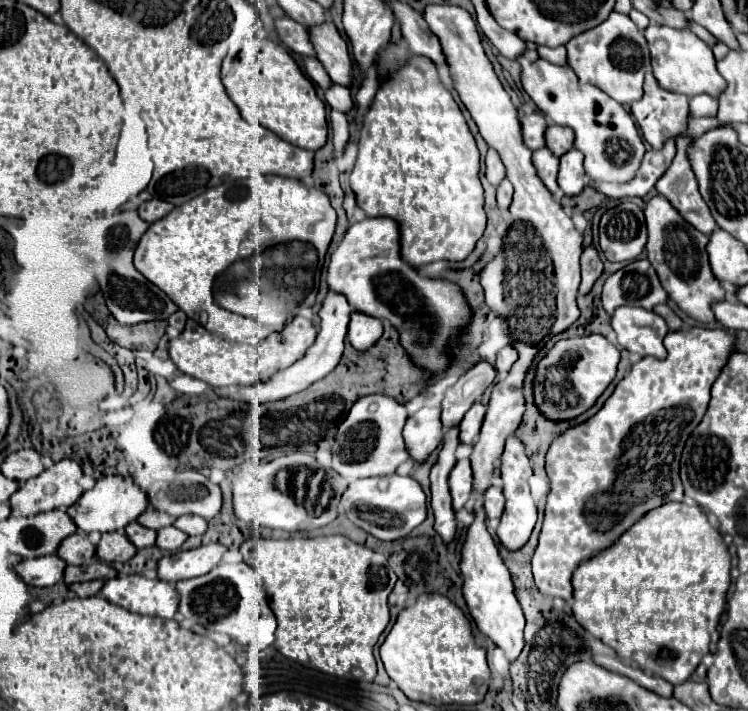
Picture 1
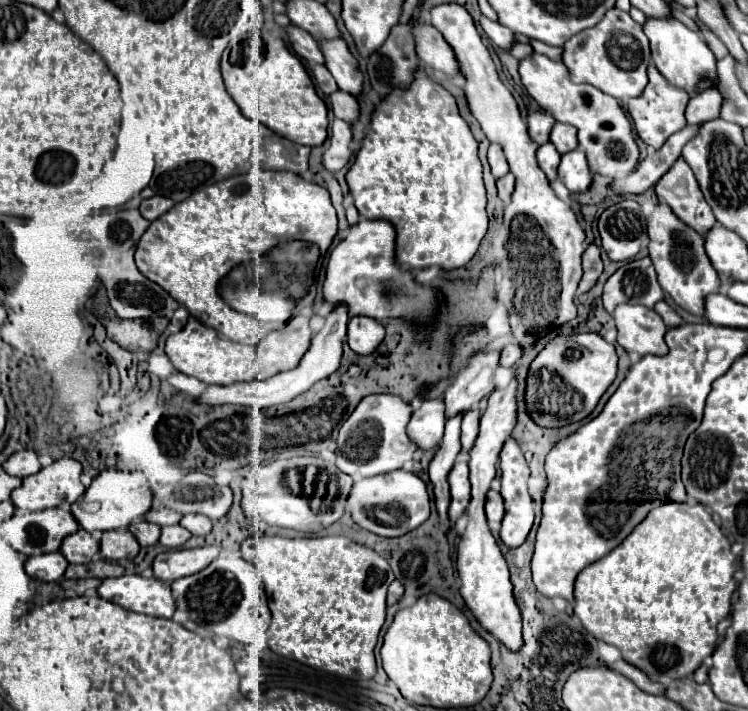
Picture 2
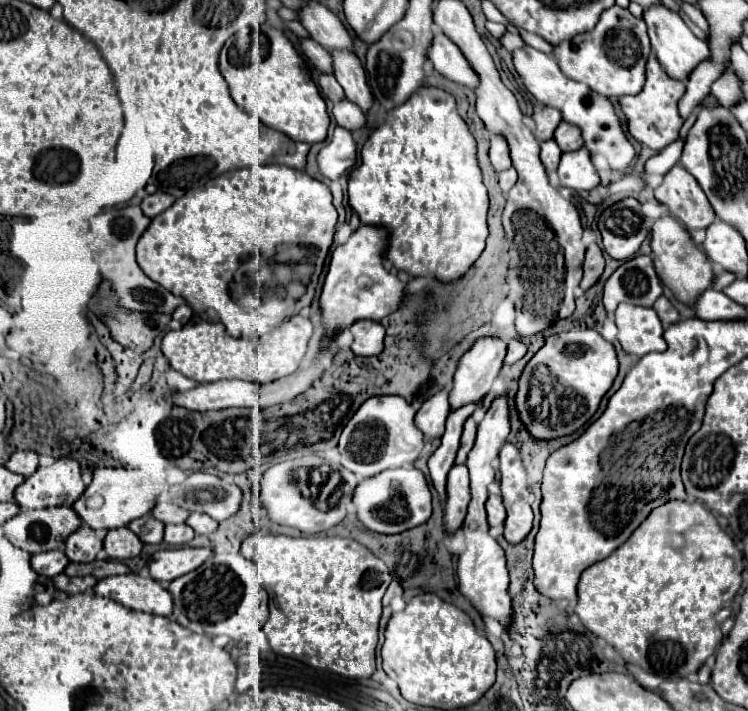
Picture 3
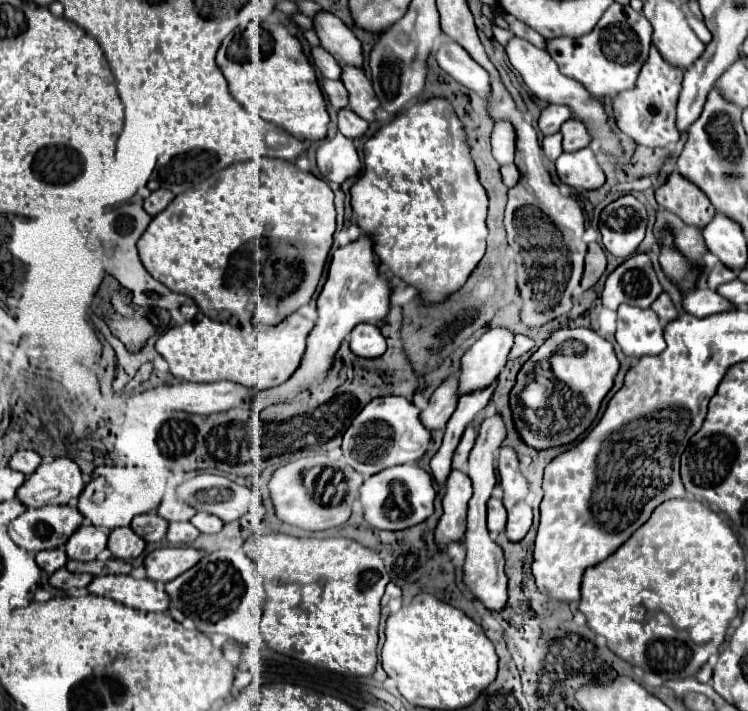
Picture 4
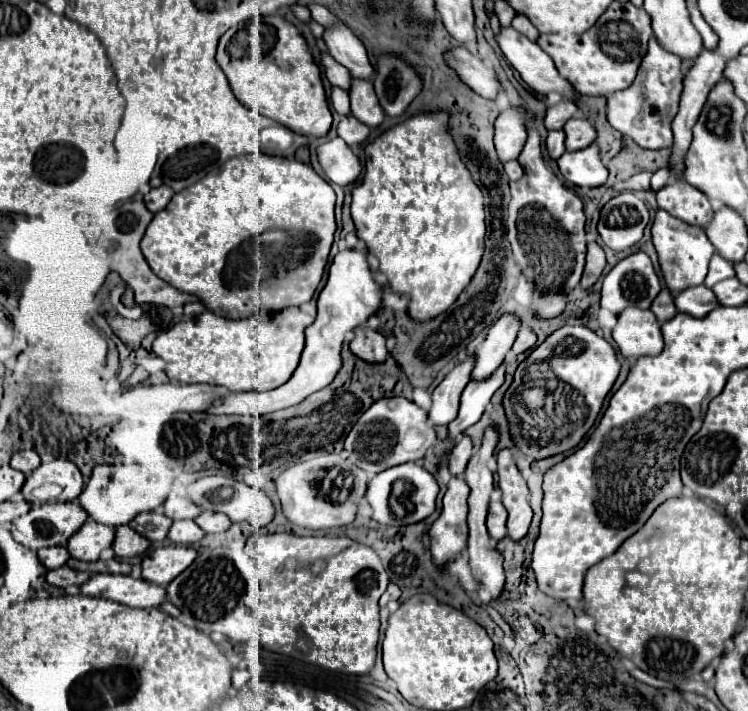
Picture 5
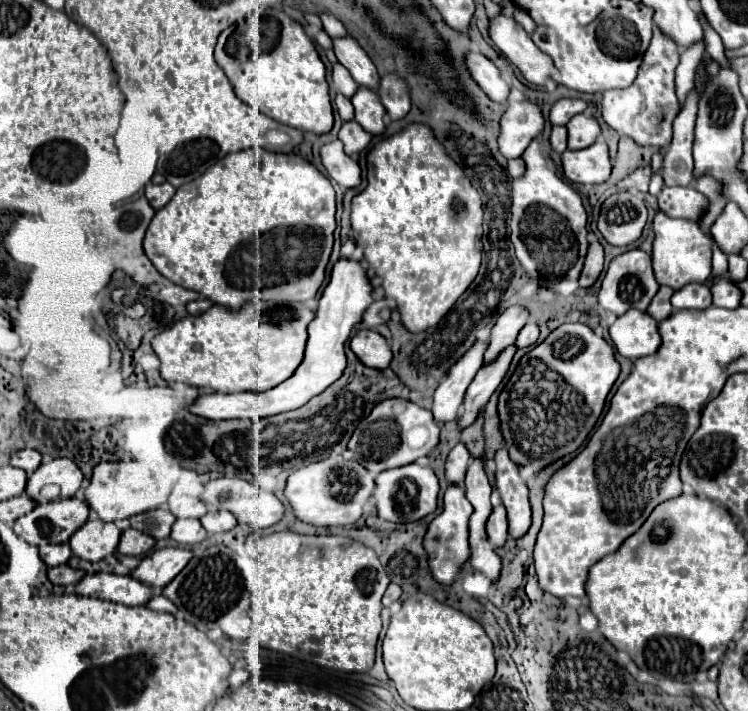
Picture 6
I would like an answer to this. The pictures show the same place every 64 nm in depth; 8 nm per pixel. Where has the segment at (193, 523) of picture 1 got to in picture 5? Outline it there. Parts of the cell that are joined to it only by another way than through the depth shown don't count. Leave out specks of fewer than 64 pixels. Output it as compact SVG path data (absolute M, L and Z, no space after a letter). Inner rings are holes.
M202 512L198 518L196 518L196 524L206 532L206 534L214 534L214 532L224 532L232 526L230 518L226 514L220 514L220 512Z

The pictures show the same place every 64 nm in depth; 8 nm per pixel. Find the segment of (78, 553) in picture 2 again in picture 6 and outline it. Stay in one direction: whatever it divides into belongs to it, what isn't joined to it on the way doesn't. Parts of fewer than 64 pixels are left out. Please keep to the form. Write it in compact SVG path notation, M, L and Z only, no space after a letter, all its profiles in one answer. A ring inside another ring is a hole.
M92 516L82 528L78 528L78 532L74 532L70 546L74 556L88 562L98 562L116 552L120 534L122 530L114 522L102 522Z

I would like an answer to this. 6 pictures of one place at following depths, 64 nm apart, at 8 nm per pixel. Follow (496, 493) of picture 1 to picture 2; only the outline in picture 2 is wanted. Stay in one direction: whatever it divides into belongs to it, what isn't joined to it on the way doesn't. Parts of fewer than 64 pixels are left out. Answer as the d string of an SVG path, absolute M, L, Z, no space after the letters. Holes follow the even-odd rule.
M494 490L488 492L486 516L488 516L488 522L500 522L504 518L504 502L502 502L500 492L494 492Z

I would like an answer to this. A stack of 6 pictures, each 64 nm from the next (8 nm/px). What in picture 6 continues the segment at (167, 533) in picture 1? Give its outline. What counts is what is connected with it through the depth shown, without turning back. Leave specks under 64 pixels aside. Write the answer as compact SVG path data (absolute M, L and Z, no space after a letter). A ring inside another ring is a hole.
M176 520L174 526L172 526L172 534L170 538L176 540L178 544L184 544L184 546L192 546L192 544L198 544L202 540L206 540L208 532L202 528L200 520Z

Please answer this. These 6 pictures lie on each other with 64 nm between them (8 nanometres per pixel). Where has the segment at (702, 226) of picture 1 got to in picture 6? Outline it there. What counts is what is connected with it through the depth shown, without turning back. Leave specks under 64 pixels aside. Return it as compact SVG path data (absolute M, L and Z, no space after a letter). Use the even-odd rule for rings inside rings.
M674 186L662 188L658 196L658 206L670 218L688 218L698 222L706 210L706 198L690 186Z

